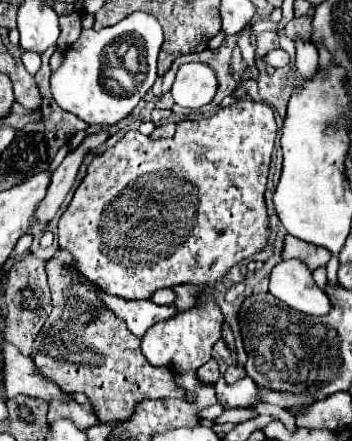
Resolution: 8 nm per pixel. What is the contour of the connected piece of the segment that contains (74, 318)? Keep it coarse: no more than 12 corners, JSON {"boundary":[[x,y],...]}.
{"boundary":[[46,263],[52,313],[30,355],[102,421],[185,397],[140,337]]}

